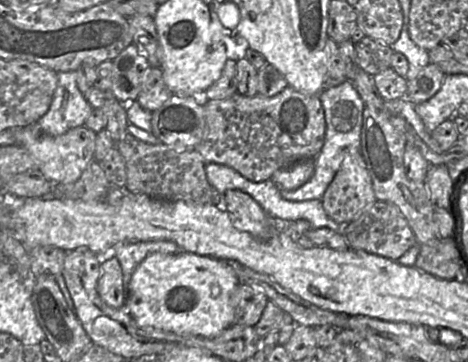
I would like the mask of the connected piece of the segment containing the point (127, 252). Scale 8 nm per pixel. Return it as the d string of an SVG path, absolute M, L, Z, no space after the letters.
M156 240L146 242L122 242L115 245L116 258L118 259L123 273L124 286L126 288L126 302L127 302L127 286L137 266L150 254L178 254L183 250L173 241Z

